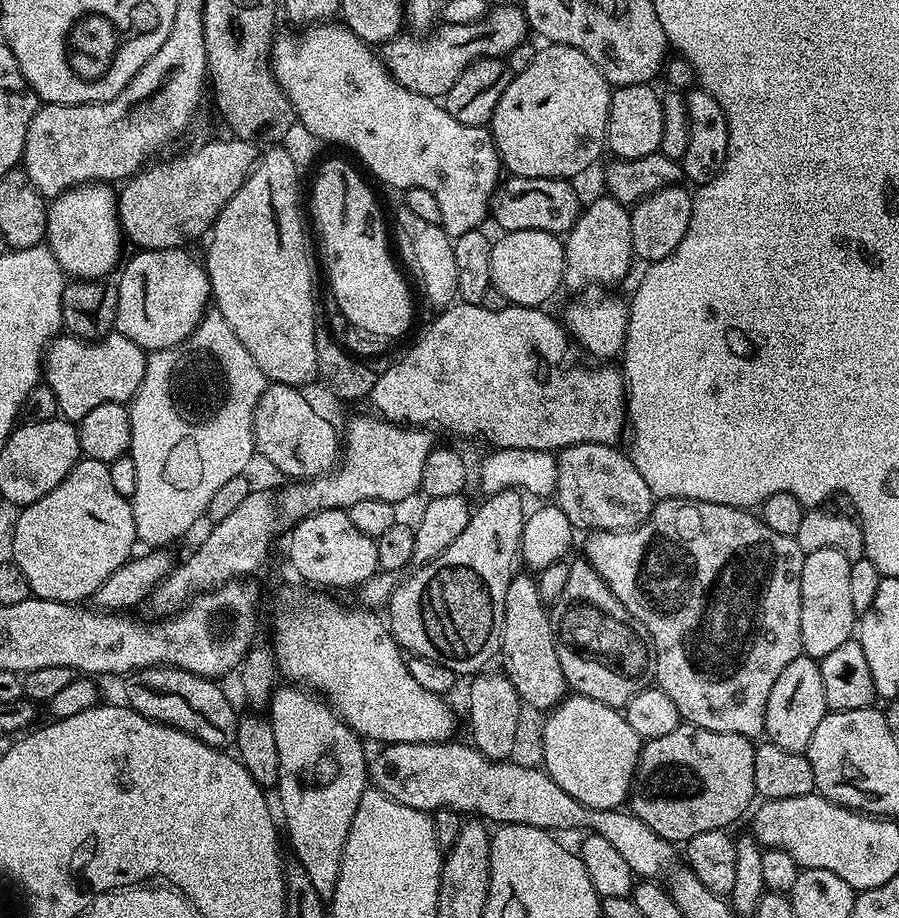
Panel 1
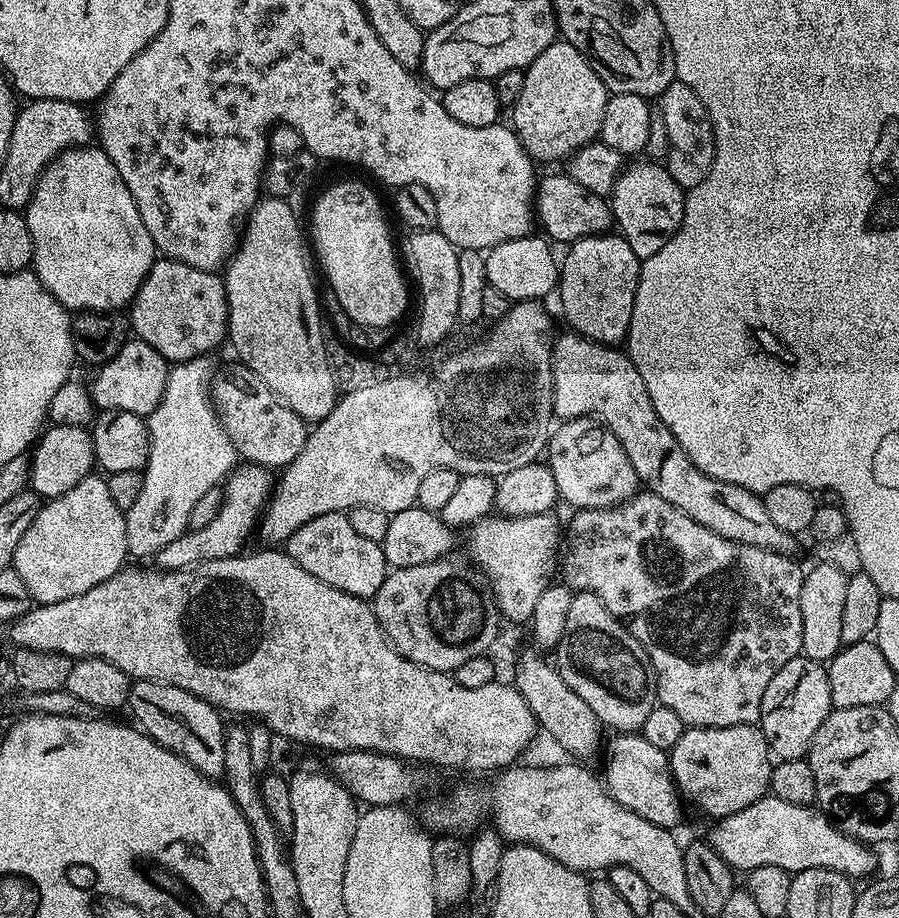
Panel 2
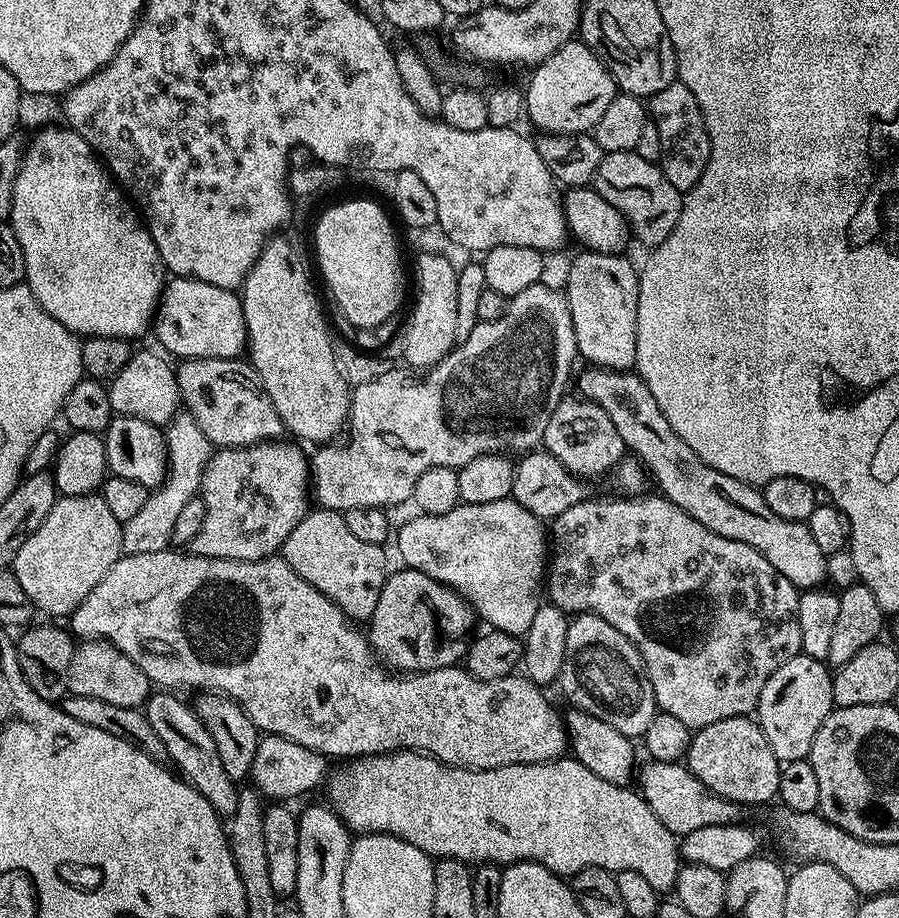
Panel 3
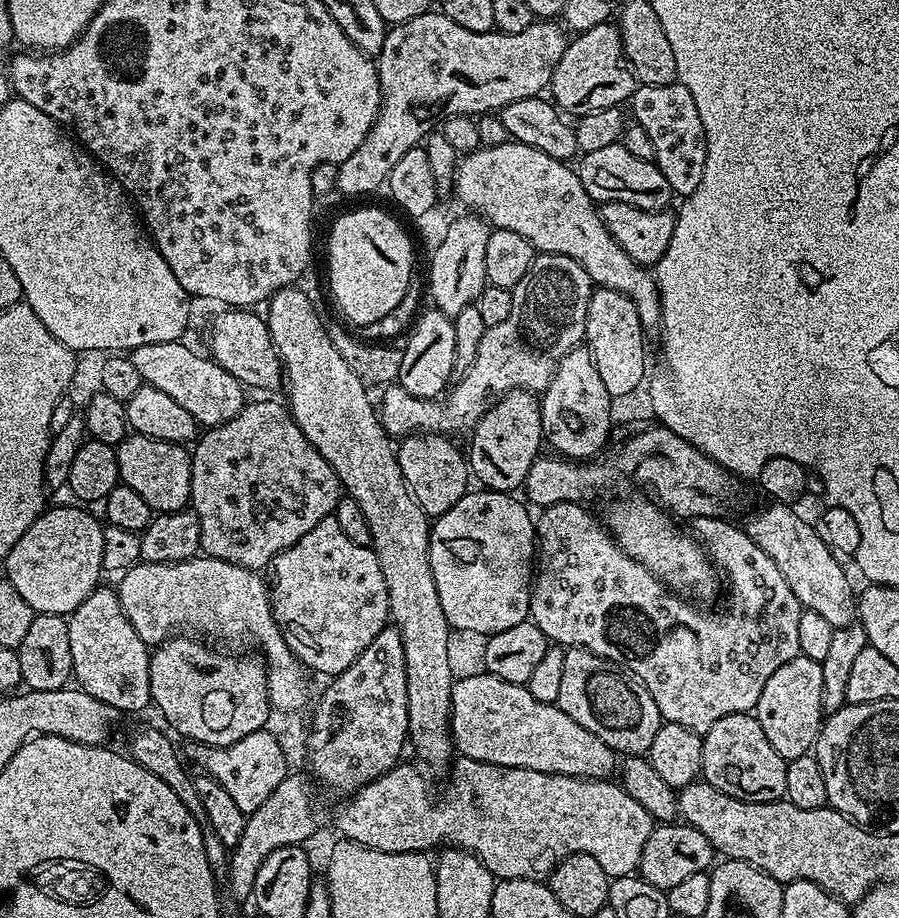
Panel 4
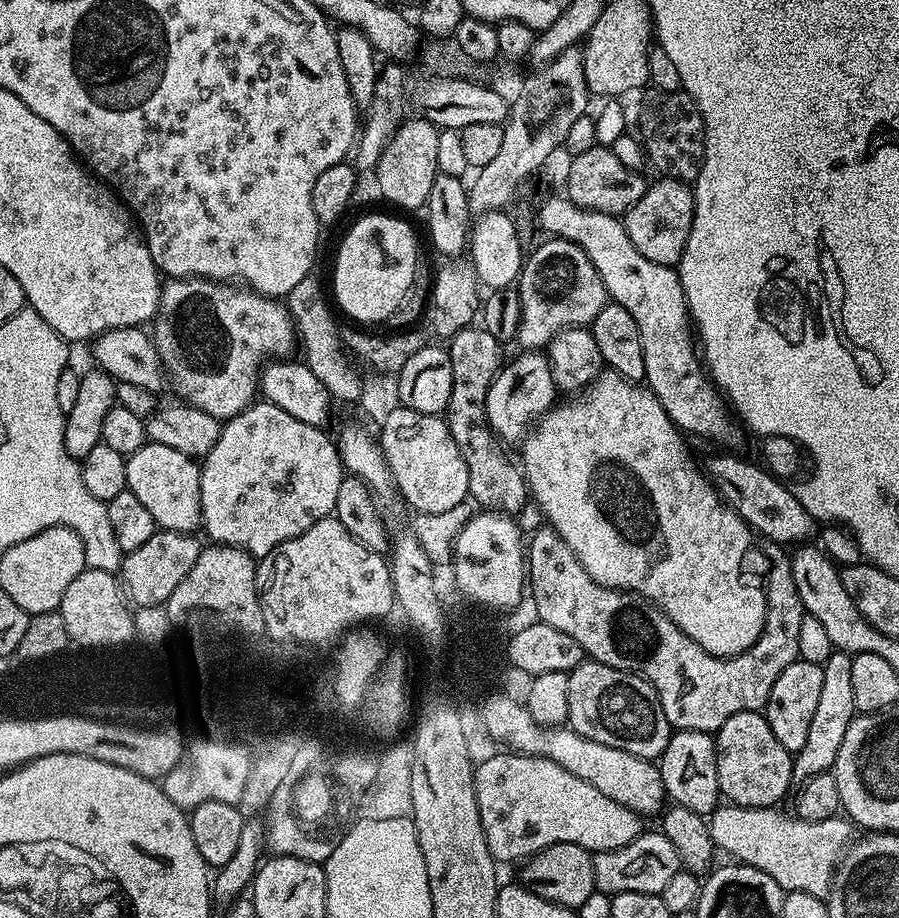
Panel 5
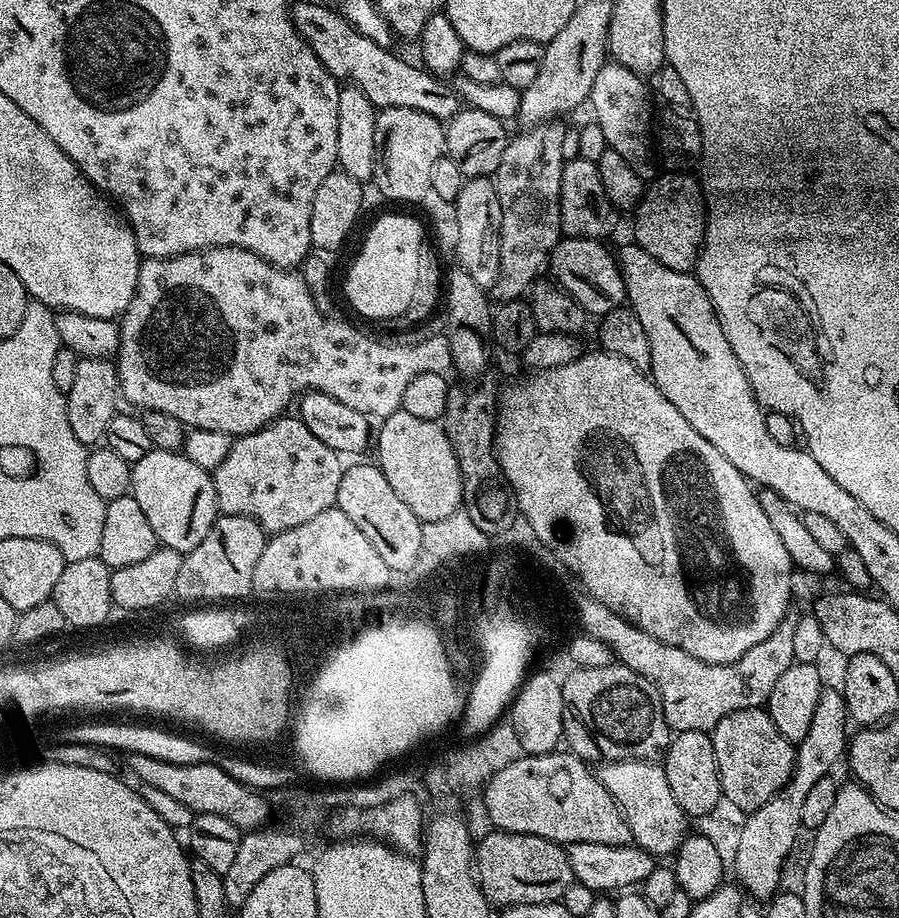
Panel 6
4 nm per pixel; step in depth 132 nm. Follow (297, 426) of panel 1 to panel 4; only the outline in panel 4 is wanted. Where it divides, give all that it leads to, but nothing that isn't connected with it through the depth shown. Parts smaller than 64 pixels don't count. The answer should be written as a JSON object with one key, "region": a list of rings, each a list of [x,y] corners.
{"region":[[[154,342],[150,346],[138,346],[131,353],[134,367],[138,369],[141,381],[162,390],[162,394],[174,398],[186,414],[196,419],[197,425],[205,429],[217,428],[244,409],[246,389],[223,366],[216,363],[211,355],[199,356],[184,342]]]}

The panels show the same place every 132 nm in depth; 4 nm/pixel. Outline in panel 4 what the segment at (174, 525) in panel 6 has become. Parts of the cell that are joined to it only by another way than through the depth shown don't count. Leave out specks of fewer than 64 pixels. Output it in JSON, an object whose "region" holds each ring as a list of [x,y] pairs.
{"region":[[[129,434],[116,448],[120,479],[138,490],[153,513],[183,512],[192,499],[192,457],[183,444],[171,444],[154,438]]]}

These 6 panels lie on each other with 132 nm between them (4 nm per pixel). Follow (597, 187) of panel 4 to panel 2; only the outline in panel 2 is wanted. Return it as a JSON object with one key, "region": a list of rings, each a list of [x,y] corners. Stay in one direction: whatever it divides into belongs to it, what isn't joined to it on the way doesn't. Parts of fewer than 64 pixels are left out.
{"region":[[[632,162],[621,171],[612,187],[610,203],[612,218],[619,235],[630,242],[630,250],[643,262],[650,254],[658,254],[678,230],[684,213],[685,189],[670,178],[667,167],[660,162]]]}

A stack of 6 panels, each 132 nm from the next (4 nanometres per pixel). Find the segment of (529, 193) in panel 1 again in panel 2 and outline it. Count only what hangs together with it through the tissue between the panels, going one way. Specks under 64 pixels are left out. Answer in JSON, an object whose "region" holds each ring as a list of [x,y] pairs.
{"region":[[[567,174],[548,176],[536,185],[536,198],[534,201],[534,216],[544,229],[543,235],[549,241],[561,240],[564,246],[573,240],[581,240],[587,236],[598,236],[607,233],[613,227],[611,203],[605,197],[586,190],[586,186],[578,186],[574,178]]]}

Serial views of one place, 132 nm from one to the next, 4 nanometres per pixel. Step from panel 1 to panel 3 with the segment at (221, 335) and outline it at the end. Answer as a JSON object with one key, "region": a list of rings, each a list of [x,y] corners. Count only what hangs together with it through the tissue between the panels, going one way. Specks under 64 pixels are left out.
{"region":[[[187,414],[177,415],[176,419],[166,428],[168,456],[170,459],[170,475],[163,486],[149,495],[146,506],[132,519],[130,526],[122,527],[121,553],[150,554],[162,552],[169,547],[174,518],[178,518],[178,510],[186,506],[186,502],[197,499],[200,491],[200,478],[204,473],[204,465],[212,456],[214,445],[198,430],[196,421]]]}

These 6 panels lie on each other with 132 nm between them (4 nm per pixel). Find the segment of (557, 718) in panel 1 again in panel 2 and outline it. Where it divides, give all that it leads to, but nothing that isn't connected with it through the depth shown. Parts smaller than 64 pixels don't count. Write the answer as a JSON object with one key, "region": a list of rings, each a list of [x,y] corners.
{"region":[[[616,734],[608,744],[608,761],[602,771],[602,783],[608,793],[626,810],[634,810],[646,822],[672,830],[680,820],[682,797],[672,781],[672,771],[668,765],[668,752],[658,746],[650,746],[646,738],[639,734]]]}

